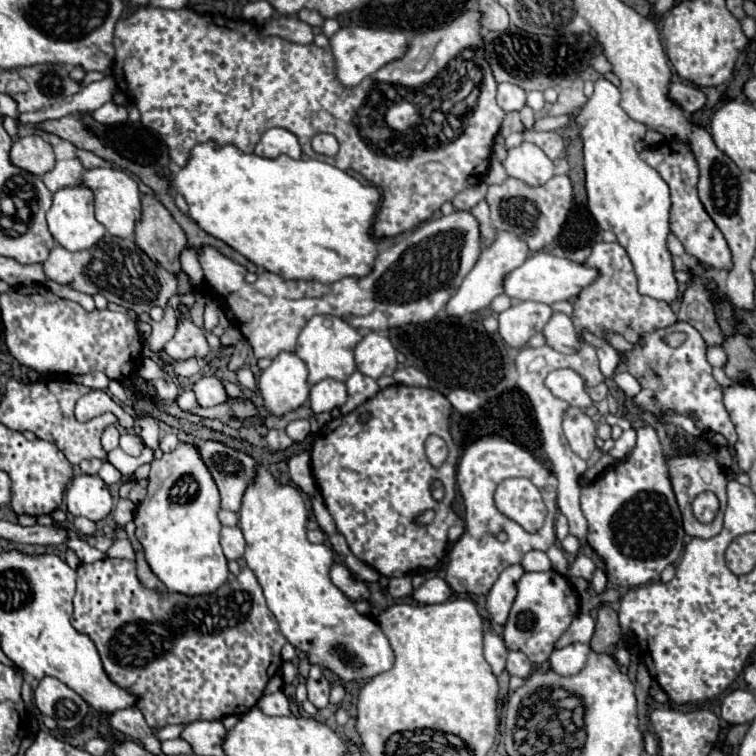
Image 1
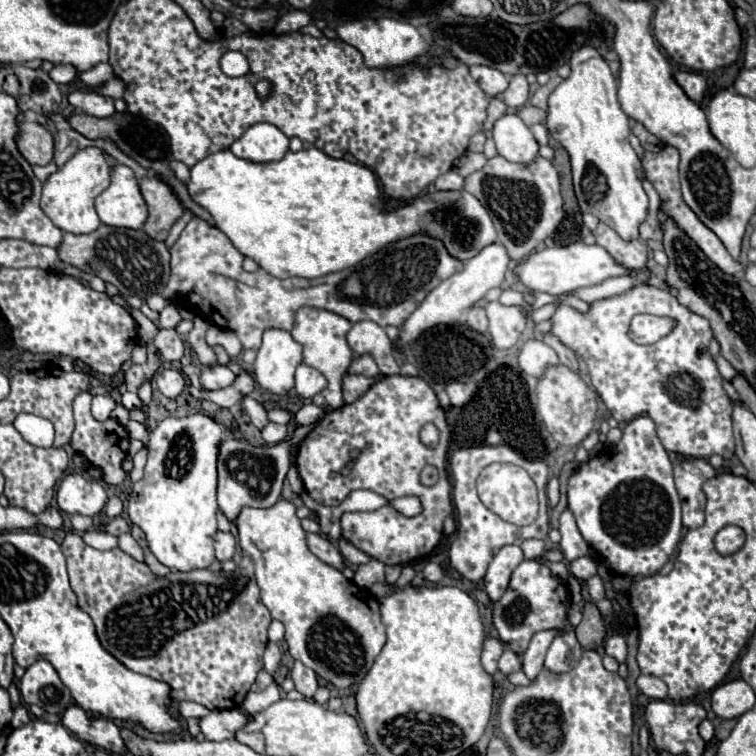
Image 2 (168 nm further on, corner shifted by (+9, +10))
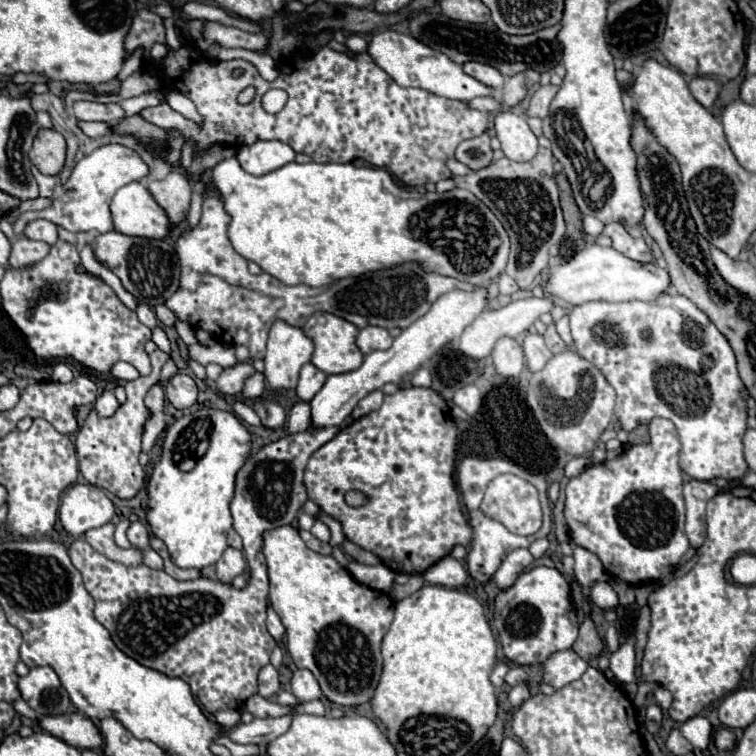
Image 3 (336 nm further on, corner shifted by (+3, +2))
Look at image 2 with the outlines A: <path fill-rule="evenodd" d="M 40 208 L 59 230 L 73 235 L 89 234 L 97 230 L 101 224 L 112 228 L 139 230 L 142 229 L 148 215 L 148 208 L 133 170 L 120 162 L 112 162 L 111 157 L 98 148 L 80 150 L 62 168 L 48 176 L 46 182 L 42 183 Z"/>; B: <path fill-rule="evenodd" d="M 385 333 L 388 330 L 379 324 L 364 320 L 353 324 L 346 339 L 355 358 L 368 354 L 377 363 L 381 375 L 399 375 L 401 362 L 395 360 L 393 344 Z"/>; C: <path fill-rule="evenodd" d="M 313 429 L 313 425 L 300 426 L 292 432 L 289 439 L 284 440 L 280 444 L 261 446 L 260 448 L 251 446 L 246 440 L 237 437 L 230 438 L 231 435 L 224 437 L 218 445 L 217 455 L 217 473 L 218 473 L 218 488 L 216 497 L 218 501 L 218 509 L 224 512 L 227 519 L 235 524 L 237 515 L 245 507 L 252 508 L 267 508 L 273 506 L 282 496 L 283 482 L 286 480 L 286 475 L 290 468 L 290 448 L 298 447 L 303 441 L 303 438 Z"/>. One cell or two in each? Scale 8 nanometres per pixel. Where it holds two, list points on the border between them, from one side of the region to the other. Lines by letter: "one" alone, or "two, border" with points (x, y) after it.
A: two, border (113, 162), (109, 169), (108, 184), (93, 200), (94, 209), (102, 223)
B: one
C: one

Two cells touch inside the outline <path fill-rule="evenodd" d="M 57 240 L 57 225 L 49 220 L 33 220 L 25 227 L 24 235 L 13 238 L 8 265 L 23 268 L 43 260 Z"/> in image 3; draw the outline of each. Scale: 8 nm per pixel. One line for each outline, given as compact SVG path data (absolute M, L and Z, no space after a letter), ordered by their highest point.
M37 219L25 227L24 235L31 240L39 240L53 245L58 240L58 227L49 220Z
M25 235L13 238L11 255L8 265L13 268L23 268L30 264L35 264L47 254L49 254L51 245L39 240L31 240Z

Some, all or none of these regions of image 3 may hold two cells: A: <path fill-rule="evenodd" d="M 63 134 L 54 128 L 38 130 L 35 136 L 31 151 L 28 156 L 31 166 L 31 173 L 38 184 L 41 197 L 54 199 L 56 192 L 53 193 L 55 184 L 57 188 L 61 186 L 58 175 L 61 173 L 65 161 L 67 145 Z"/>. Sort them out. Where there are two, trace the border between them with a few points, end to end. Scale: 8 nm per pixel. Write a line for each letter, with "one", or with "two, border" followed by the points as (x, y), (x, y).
A: two, border (32, 165), (42, 173), (57, 176)

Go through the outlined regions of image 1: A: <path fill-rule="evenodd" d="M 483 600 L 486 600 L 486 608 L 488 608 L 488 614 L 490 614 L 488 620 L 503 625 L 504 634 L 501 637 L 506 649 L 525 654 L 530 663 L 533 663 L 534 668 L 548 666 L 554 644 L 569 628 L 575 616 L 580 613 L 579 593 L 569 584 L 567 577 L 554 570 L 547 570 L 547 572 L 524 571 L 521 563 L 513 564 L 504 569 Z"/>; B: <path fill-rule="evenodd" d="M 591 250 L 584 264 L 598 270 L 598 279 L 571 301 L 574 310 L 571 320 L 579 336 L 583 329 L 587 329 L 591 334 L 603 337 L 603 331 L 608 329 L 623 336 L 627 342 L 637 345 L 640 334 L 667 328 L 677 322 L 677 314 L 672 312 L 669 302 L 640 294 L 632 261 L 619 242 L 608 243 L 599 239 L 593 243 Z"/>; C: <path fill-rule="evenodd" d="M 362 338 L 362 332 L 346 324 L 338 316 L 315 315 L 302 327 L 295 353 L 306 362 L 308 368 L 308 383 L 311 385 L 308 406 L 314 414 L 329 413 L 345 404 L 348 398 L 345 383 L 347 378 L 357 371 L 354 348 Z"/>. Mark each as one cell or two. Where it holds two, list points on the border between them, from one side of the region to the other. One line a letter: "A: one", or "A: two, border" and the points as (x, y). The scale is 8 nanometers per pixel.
A: two, border (524, 571), (516, 581), (516, 594), (503, 625)
B: one
C: two, border (345, 382), (326, 377), (311, 385)

